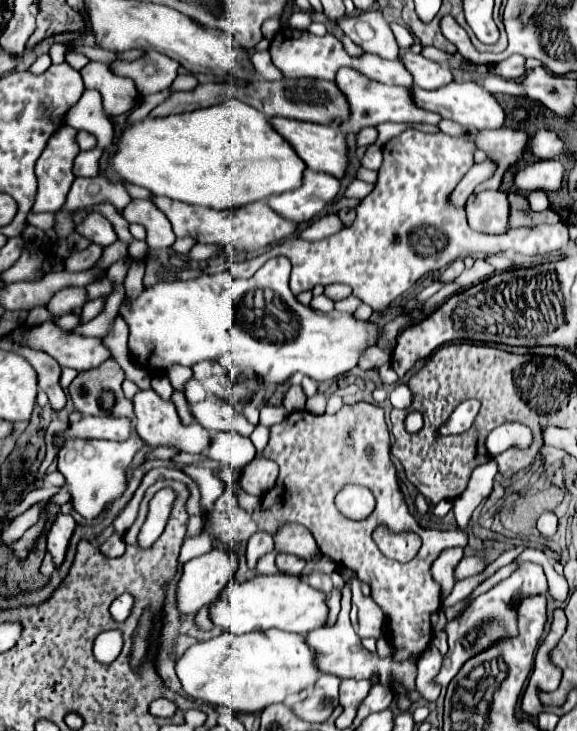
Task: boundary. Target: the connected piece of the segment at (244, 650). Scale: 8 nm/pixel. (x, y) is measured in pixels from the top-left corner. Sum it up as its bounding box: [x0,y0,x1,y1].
[175,628,319,712]

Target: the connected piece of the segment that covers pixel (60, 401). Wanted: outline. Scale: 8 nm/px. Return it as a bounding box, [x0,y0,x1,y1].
[15,346,65,412]

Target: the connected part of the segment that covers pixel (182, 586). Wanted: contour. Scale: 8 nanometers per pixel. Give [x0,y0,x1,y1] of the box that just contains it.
[177,546,237,616]

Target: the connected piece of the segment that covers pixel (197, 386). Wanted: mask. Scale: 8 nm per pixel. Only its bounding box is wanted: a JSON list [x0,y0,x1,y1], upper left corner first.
[187,378,207,402]

